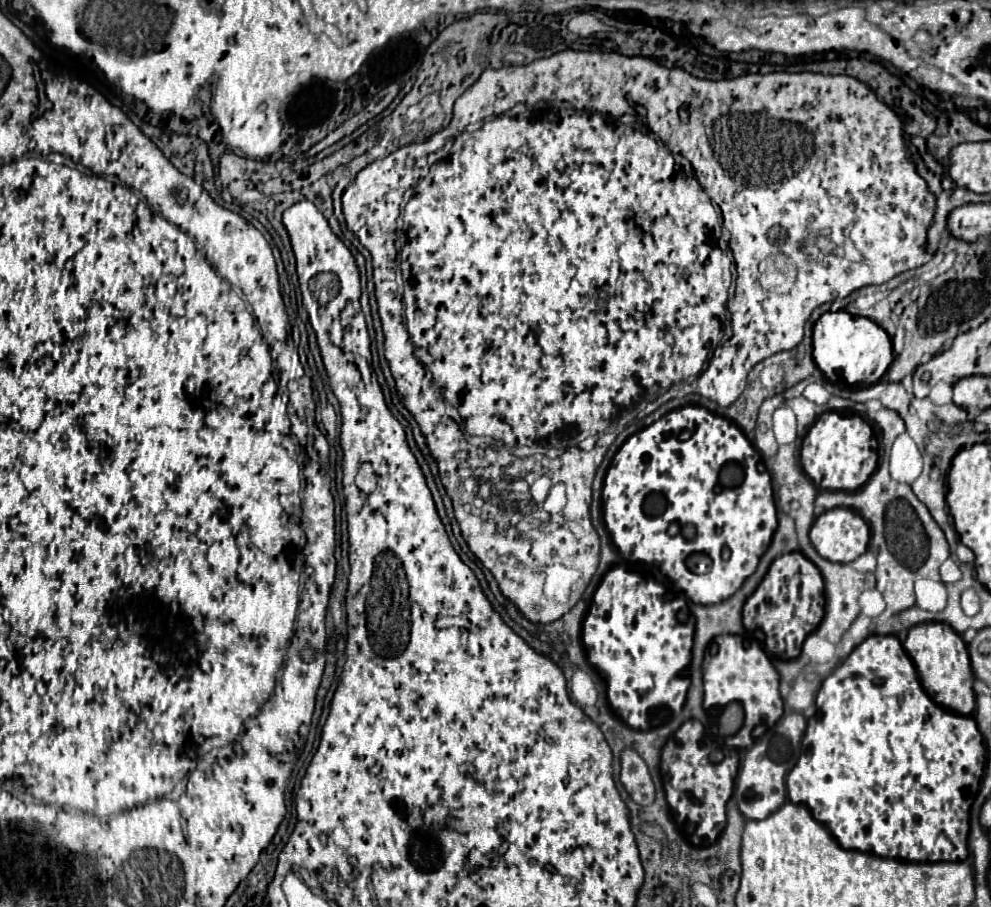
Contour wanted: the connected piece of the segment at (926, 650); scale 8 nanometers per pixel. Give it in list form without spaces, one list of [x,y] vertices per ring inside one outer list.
[[[925,622],[919,626],[913,626],[905,640],[905,652],[913,660],[917,674],[921,678],[923,688],[931,696],[931,700],[955,714],[969,716],[975,710],[975,694],[973,694],[973,672],[969,664],[967,646],[961,640],[961,636],[951,630],[951,626],[941,622]]]

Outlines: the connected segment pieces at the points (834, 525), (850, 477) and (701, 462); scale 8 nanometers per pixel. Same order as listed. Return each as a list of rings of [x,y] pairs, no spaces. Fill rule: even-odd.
[[[851,508],[823,512],[809,532],[811,544],[829,562],[853,562],[869,544],[869,526]]]
[[[825,412],[809,428],[801,444],[801,468],[821,490],[847,490],[861,488],[877,468],[877,440],[873,428],[857,414],[843,416],[839,412]]]
[[[689,398],[689,402],[667,412],[621,446],[607,470],[601,502],[603,520],[617,550],[633,548],[633,560],[657,566],[695,604],[719,604],[727,600],[755,572],[777,528],[771,476],[761,454],[751,448],[751,442],[735,422],[707,410],[697,398]],[[685,524],[695,524],[697,528],[693,542],[681,536]],[[691,554],[707,554],[711,558],[711,564],[705,564],[705,572],[693,572],[695,564],[685,564]]]

